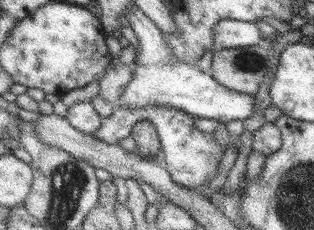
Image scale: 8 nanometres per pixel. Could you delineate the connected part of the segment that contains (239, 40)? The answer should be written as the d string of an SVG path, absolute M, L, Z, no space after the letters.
M223 20L213 28L212 52L260 44L261 31L258 23Z

